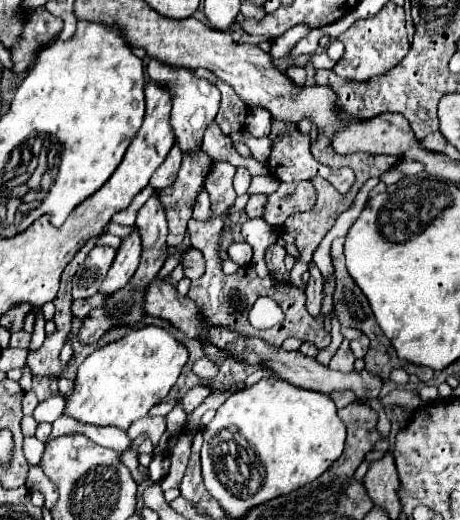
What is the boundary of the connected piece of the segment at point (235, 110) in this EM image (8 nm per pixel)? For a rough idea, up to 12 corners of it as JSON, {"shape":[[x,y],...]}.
{"shape":[[196,69],[194,77],[206,79],[222,93],[216,123],[224,135],[244,129],[246,103],[230,85],[208,69]]}

